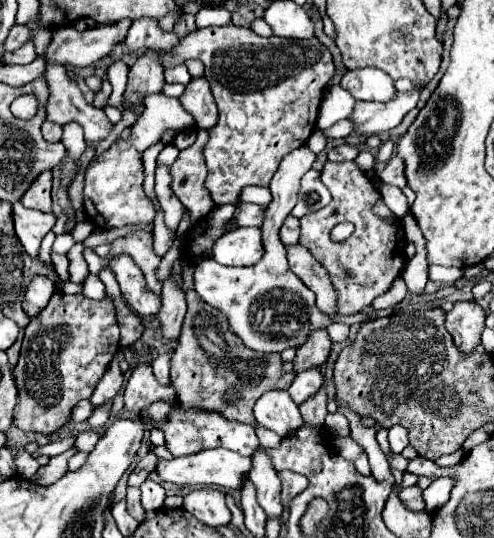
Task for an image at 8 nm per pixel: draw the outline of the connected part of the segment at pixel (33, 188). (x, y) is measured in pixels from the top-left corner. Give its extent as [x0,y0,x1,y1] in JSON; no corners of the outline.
[22,171,52,213]

